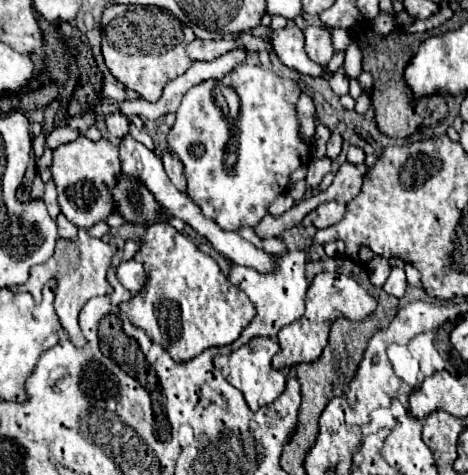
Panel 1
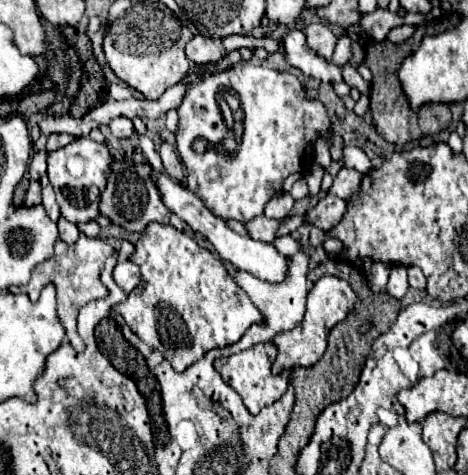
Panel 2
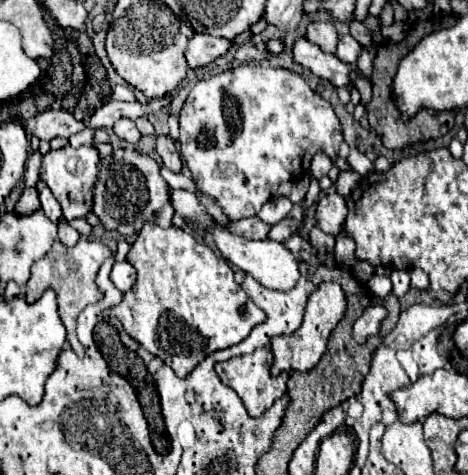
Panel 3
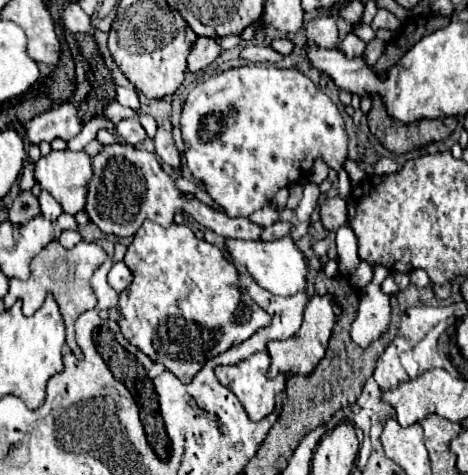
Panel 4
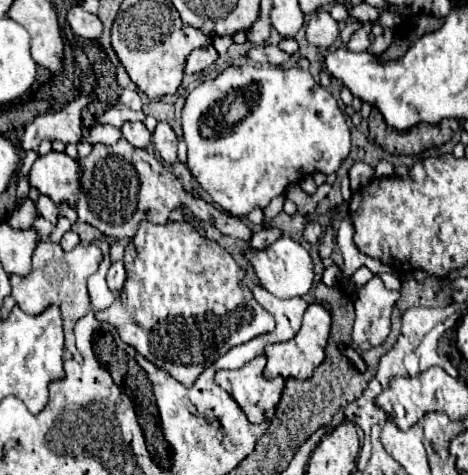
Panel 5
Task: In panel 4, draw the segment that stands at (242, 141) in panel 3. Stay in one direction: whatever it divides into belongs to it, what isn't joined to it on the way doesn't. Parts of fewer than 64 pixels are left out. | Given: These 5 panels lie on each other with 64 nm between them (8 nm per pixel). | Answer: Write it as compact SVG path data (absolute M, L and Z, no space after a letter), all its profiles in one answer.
M246 64L246 66L240 66L240 68L230 68L210 80L204 80L200 82L186 98L186 104L184 104L184 110L182 110L182 138L184 138L184 144L186 144L186 150L184 150L184 158L186 158L186 164L192 172L192 176L196 180L200 180L204 184L204 190L212 196L212 200L228 214L228 216L250 216L254 210L258 208L264 208L270 204L270 200L274 198L274 194L280 190L280 188L286 188L298 180L302 180L310 168L314 166L314 160L324 160L328 164L328 168L340 172L342 166L344 166L344 160L348 156L348 134L346 134L346 128L344 128L344 120L338 112L338 106L306 76L302 74L300 70L284 70L284 68L276 68L276 66L262 66L262 64Z

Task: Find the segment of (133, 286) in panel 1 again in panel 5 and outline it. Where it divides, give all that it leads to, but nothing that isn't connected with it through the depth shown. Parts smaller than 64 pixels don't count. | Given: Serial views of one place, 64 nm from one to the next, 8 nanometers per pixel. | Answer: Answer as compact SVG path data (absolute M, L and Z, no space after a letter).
M118 260L118 262L114 262L114 264L110 266L106 280L108 280L108 288L110 288L112 292L120 292L120 290L122 290L124 280L126 280L126 270L124 270L124 262L122 262L122 260Z

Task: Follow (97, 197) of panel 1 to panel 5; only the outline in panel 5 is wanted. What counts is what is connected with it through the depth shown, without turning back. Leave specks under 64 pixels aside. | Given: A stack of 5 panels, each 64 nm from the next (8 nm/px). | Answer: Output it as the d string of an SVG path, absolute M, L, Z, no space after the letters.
M50 152L46 156L36 158L28 174L28 180L32 188L48 196L50 200L74 206L78 194L78 176L78 160L68 158L62 152Z

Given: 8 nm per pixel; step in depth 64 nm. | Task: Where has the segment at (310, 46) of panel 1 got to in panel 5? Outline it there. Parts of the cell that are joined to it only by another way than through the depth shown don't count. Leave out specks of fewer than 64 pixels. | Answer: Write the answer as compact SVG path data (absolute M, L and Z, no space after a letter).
M318 10L306 24L306 40L318 48L328 48L338 38L338 24L326 10Z

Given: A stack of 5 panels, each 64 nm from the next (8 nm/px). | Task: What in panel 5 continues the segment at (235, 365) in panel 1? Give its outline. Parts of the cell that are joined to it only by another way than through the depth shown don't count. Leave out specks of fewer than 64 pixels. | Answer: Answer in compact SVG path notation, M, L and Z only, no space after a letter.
M256 356L238 370L220 370L216 374L218 386L230 392L252 424L264 422L274 412L284 388L284 378L266 380L262 376L264 366L266 358Z

